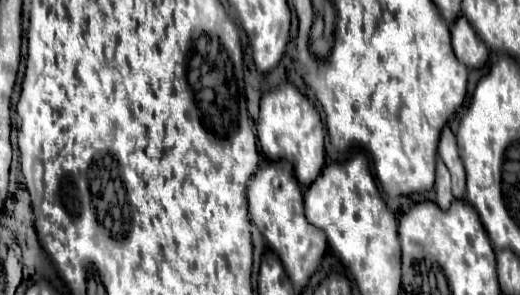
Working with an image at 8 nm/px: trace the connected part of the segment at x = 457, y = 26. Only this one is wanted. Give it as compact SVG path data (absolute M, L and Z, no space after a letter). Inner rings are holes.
M459 16L451 24L451 44L455 56L467 68L483 68L489 60L489 48L479 42L479 36L475 34L475 30L471 30L471 24L463 16Z

